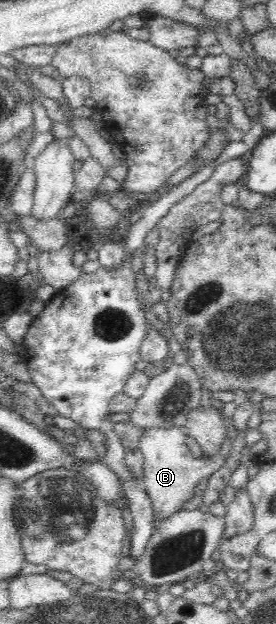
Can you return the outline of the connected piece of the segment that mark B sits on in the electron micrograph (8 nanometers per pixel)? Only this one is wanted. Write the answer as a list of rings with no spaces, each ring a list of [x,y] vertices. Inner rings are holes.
[[[179,426],[150,427],[144,430],[144,436],[139,440],[138,450],[143,453],[145,470],[141,485],[151,499],[154,521],[164,520],[181,511],[181,506],[194,496],[197,484],[213,472],[221,471],[226,464],[226,460],[218,453],[213,460],[194,458],[186,444],[187,436],[184,428]]]

